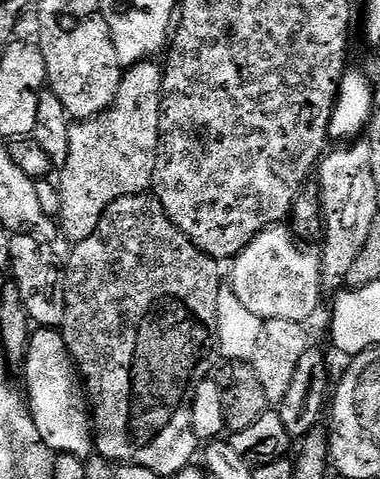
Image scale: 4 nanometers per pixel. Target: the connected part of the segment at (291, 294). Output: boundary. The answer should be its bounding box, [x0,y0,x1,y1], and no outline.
[231,224,323,324]

